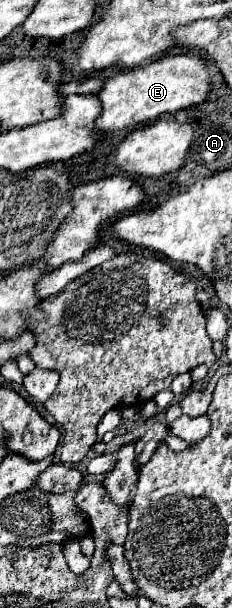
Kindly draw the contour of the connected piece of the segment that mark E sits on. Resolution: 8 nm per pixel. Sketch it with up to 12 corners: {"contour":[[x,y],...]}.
{"contour":[[164,55],[112,75],[96,131],[200,105],[208,67]]}

